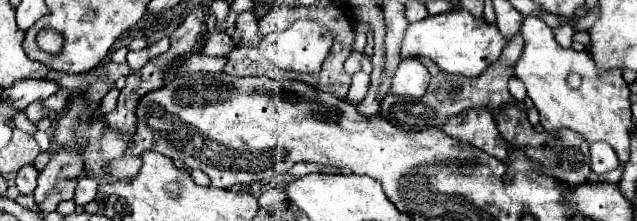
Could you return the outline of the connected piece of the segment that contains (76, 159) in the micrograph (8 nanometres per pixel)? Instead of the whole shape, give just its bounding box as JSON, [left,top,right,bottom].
[34,148,84,202]

